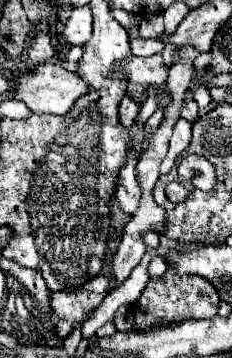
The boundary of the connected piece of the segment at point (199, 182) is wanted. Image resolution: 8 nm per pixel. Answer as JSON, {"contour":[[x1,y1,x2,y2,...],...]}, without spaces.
{"contour":[[186,155,180,163,178,163,178,175,182,181,192,183,198,189,214,189,216,187,216,175,214,175,214,167,202,159,200,155]]}

